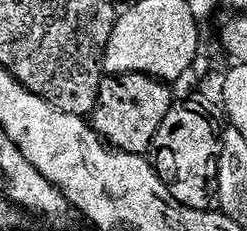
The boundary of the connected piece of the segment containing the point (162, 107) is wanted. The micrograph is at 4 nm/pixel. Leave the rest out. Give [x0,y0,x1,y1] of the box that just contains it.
[91,75,175,156]

